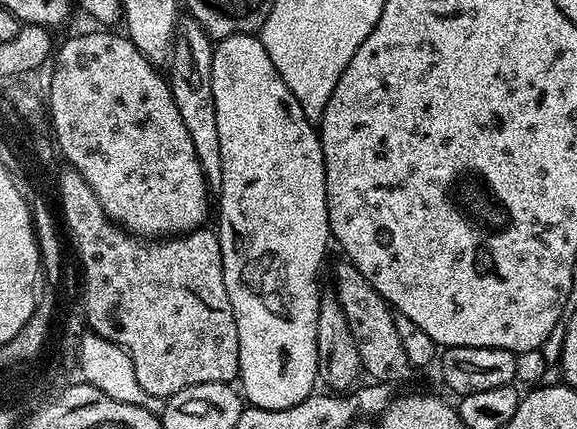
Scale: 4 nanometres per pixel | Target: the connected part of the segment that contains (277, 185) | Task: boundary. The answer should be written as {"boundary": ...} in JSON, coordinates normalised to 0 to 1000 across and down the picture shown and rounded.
{"boundary":[[[433,77],[385,89],[371,107],[369,156],[369,249],[376,249],[376,315],[383,324],[383,436],[376,443],[380,459],[380,527],[376,541],[383,566],[383,613],[390,678],[397,678],[397,716],[404,716],[404,744],[411,753],[411,790],[414,793],[414,874],[412,895],[419,923],[430,946],[444,953],[499,953],[529,928],[537,925],[549,907],[553,879],[553,839],[549,837],[549,734],[553,732],[553,615],[567,590],[567,569],[575,569],[570,529],[570,492],[567,490],[567,438],[563,436],[563,371],[560,338],[553,329],[548,294],[522,259],[522,240],[501,212],[494,184],[473,156],[473,138],[466,138],[466,119],[459,119],[456,98],[447,84]]]}

